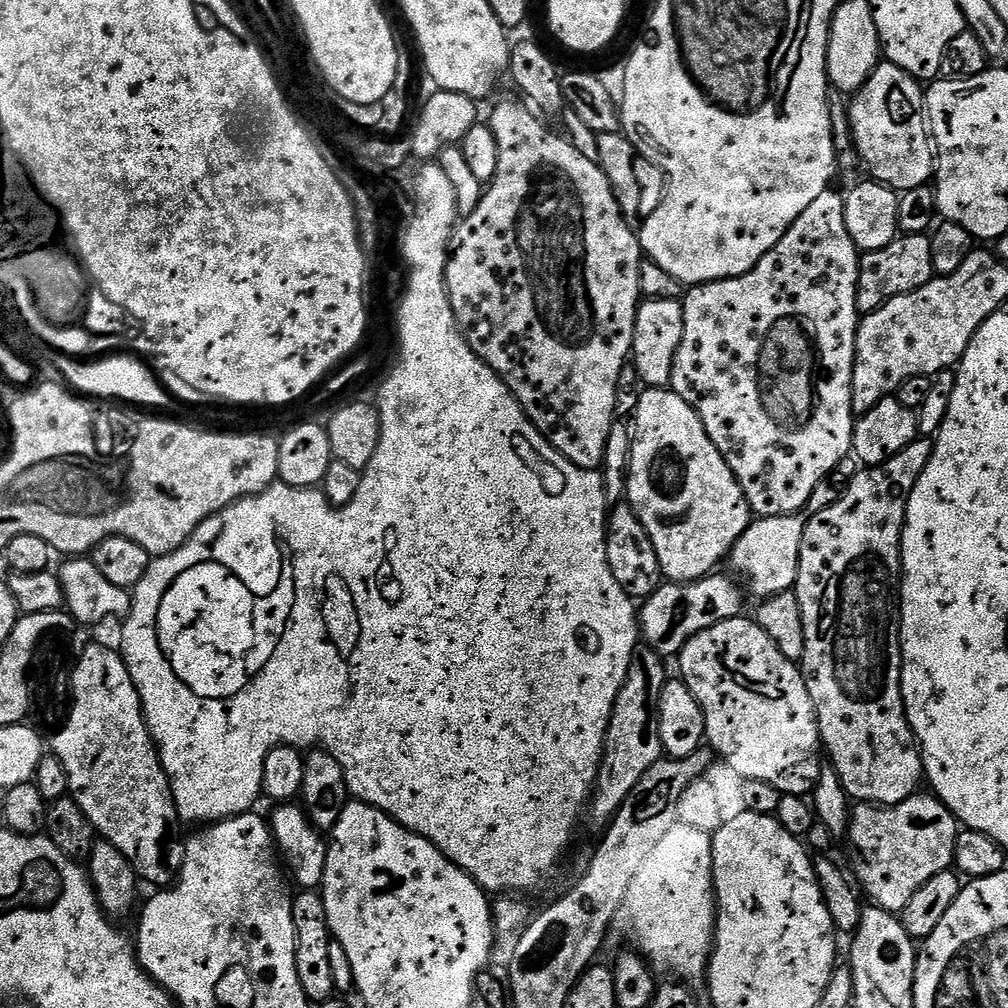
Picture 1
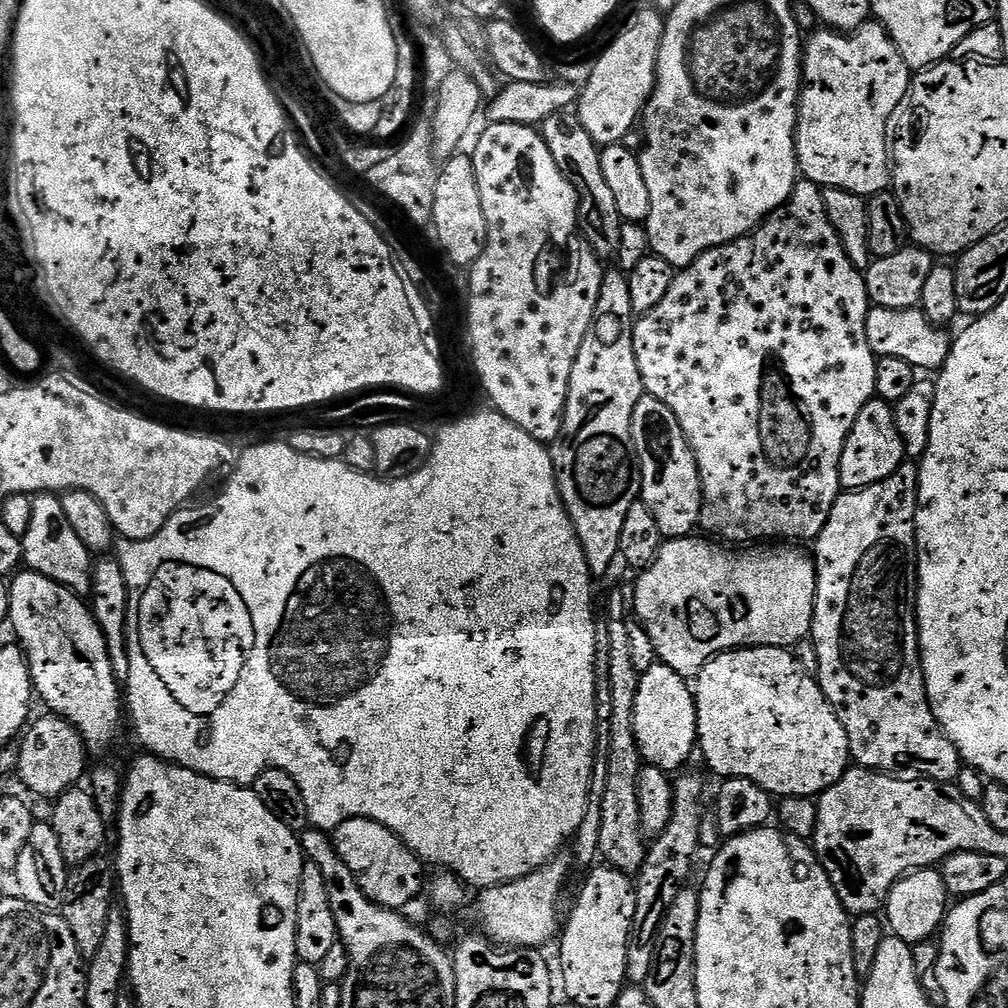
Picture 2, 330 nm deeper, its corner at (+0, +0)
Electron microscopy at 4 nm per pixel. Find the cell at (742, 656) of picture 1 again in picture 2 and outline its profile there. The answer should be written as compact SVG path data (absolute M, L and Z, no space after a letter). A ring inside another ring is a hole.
M734 648L730 652L719 652L694 680L694 695L696 698L696 735L698 737L699 755L704 755L708 768L719 778L746 778L758 786L762 786L776 798L785 796L819 797L830 786L842 779L850 767L850 753L846 730L833 710L832 703L824 697L820 689L819 679L800 665L800 661L787 648Z

